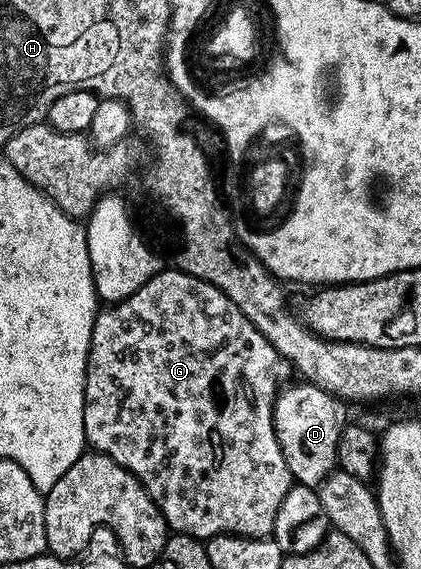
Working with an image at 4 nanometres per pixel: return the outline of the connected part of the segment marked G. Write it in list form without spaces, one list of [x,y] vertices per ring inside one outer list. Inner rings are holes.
[[[161,270],[139,290],[135,290],[135,294],[102,307],[93,317],[93,333],[85,367],[85,439],[90,449],[103,452],[115,462],[119,462],[119,466],[126,468],[145,487],[174,533],[191,536],[194,540],[202,542],[211,539],[212,536],[227,535],[250,536],[264,540],[272,537],[275,514],[279,514],[279,506],[283,506],[287,490],[295,483],[283,458],[283,450],[275,438],[273,425],[273,404],[277,400],[279,385],[290,379],[289,374],[291,375],[289,361],[277,353],[275,346],[271,346],[271,342],[267,342],[263,334],[259,334],[257,327],[242,314],[235,302],[231,302],[231,298],[227,298],[227,294],[223,294],[214,284],[209,284],[198,276],[180,270]]]

